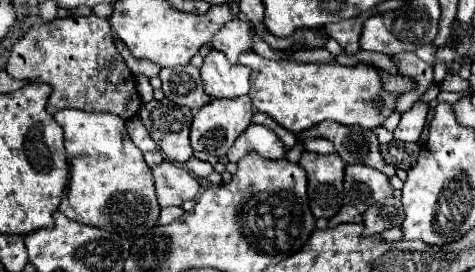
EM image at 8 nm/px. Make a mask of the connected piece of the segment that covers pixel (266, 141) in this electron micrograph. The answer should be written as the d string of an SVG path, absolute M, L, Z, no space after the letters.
M250 124L234 142L234 146L228 150L228 160L230 162L238 162L246 152L256 150L260 156L264 158L286 158L288 148L284 146L284 142L266 126L258 126L258 124Z

